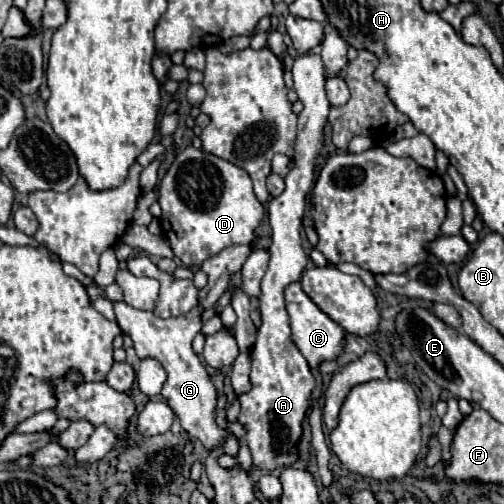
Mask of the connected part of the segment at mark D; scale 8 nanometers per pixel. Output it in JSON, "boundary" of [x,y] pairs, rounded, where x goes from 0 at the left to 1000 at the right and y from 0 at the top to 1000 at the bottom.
{"boundary":[[[385,290],[349,306],[321,353],[313,401],[321,409],[321,464],[337,476],[349,512],[377,532],[393,532],[409,512],[437,504],[444,492],[496,484],[528,425],[484,333]]]}

